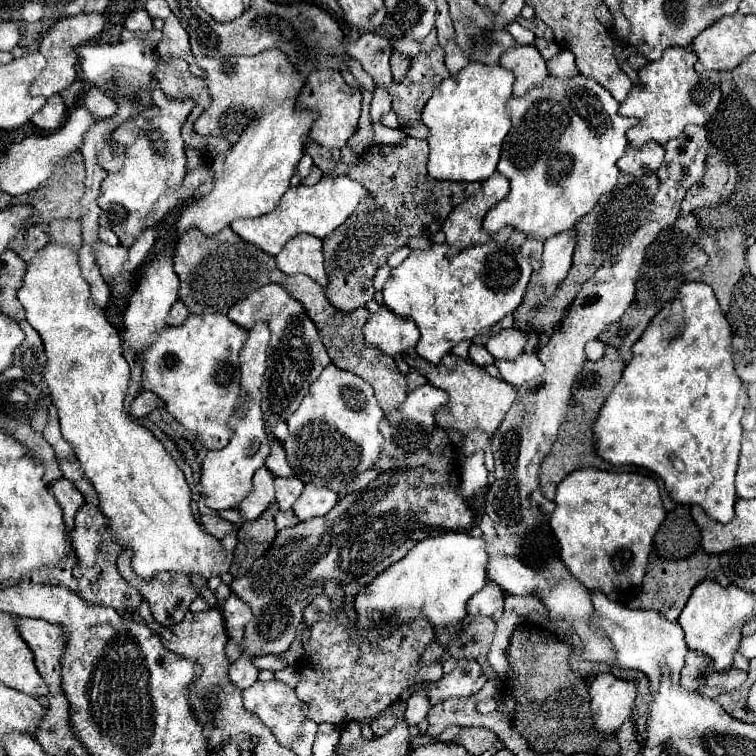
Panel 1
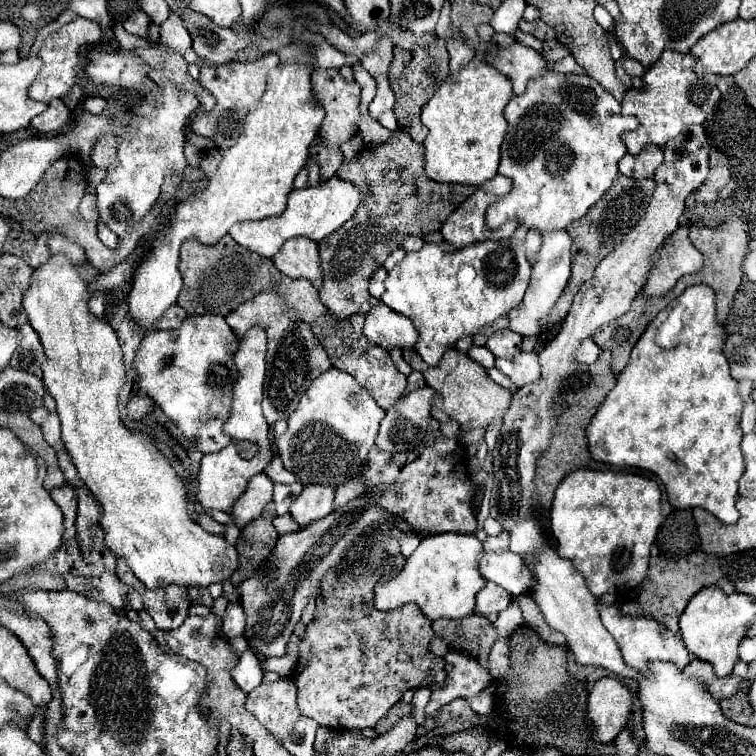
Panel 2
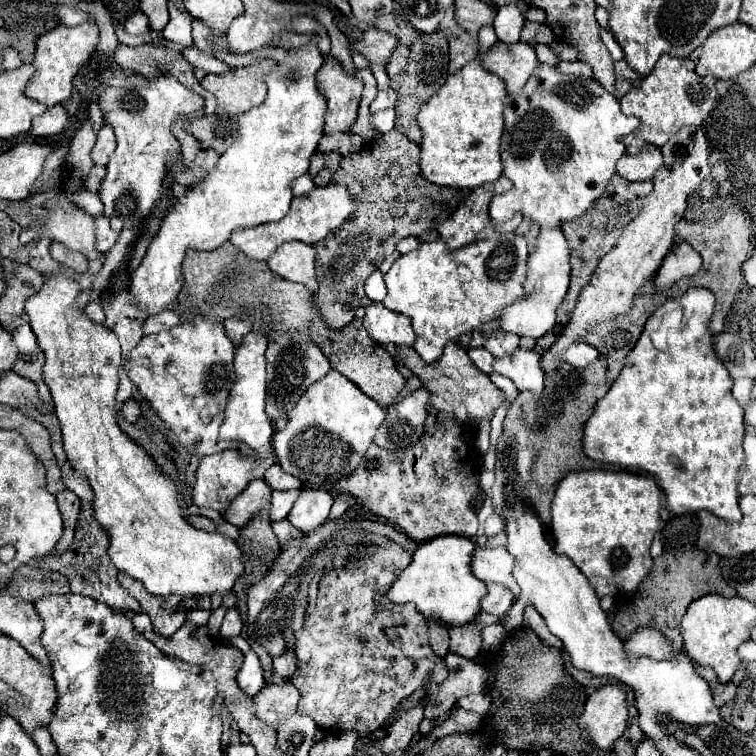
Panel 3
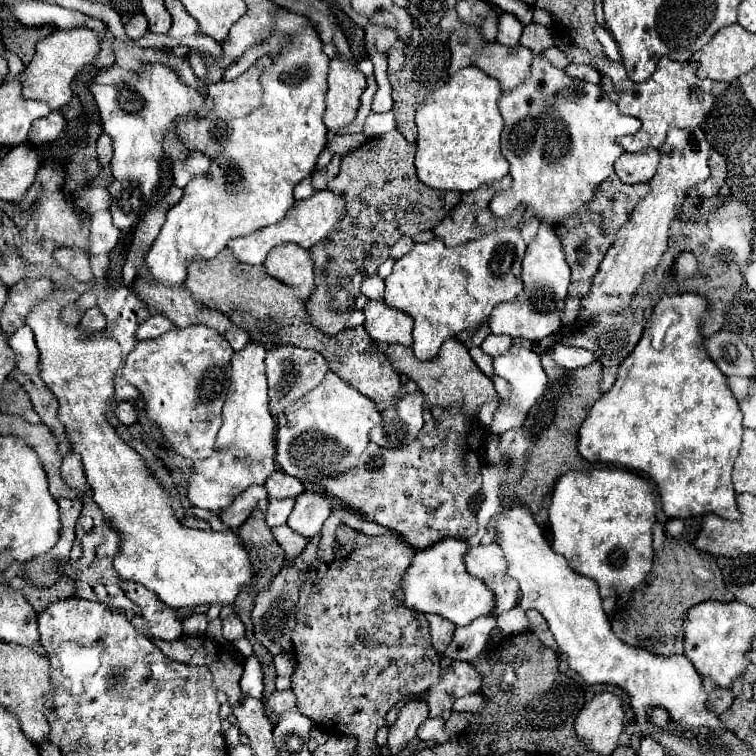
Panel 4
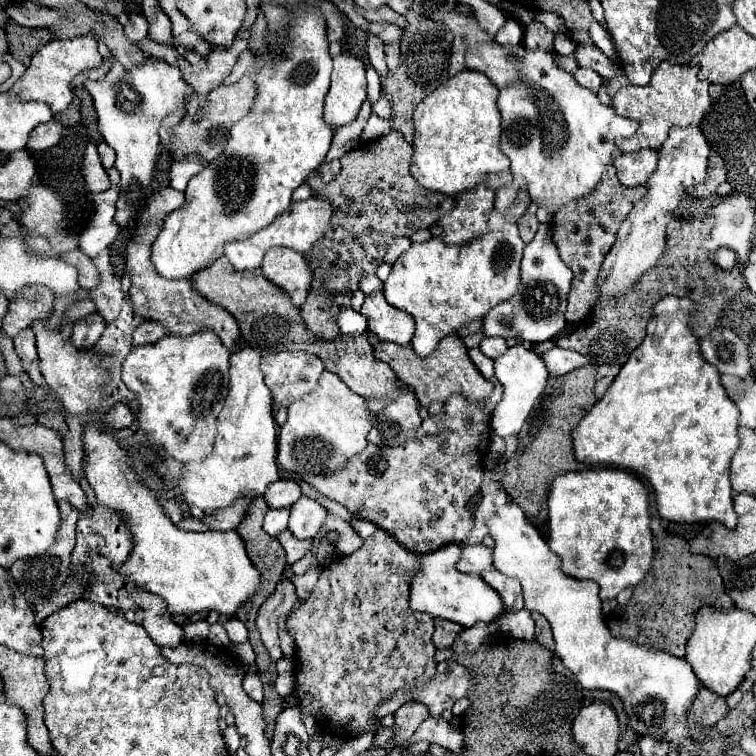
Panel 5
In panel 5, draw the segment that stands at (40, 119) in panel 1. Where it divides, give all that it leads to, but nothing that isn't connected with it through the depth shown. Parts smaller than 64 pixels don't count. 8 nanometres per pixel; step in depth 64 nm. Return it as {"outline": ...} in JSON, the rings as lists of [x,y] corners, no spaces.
{"outline":[[[50,120],[46,126],[38,126],[38,130],[34,130],[34,134],[30,134],[30,142],[28,142],[26,150],[32,156],[46,152],[58,144],[60,134],[62,134],[62,124],[58,124],[56,120]]]}

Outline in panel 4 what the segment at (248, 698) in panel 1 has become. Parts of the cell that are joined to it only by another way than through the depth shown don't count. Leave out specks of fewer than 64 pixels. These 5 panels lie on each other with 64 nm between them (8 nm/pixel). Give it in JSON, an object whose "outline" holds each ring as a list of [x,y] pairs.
{"outline":[[[284,690],[284,692],[274,692],[268,700],[266,700],[266,706],[270,712],[274,712],[274,716],[282,716],[286,710],[294,708],[296,706],[296,698],[294,698],[294,692],[292,690]]]}

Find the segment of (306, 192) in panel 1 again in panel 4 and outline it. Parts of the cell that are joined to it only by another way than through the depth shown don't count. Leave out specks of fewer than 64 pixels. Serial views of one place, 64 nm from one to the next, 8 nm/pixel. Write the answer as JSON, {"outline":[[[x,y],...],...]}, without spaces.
{"outline":[[[320,190],[316,192],[312,198],[306,198],[306,200],[298,200],[294,202],[294,206],[286,212],[286,216],[282,218],[282,222],[276,222],[272,226],[266,226],[262,230],[256,230],[254,234],[250,234],[248,238],[236,238],[236,240],[230,240],[228,242],[228,248],[232,250],[234,258],[238,262],[244,262],[244,264],[262,264],[266,254],[278,246],[278,244],[298,244],[300,248],[308,250],[310,246],[314,246],[316,242],[320,242],[332,228],[334,224],[342,218],[344,214],[344,202],[342,198],[334,196],[330,190]]]}

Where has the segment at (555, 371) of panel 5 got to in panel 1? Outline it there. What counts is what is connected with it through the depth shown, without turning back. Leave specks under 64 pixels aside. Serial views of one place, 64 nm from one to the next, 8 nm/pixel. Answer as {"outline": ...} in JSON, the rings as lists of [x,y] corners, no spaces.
{"outline":[[[590,340],[586,344],[586,360],[600,360],[604,354],[604,344],[600,340]]]}

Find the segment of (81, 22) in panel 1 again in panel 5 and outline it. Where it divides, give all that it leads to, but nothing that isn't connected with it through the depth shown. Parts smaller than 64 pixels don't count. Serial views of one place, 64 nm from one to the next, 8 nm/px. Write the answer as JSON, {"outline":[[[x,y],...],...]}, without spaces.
{"outline":[[[88,34],[74,40],[52,40],[32,56],[32,62],[26,68],[24,76],[12,86],[12,94],[16,94],[20,100],[44,102],[50,106],[52,114],[60,114],[62,110],[66,110],[66,106],[72,102],[74,96],[70,88],[70,80],[82,70],[98,68],[100,64],[102,64],[102,56],[98,54],[94,36]]]}

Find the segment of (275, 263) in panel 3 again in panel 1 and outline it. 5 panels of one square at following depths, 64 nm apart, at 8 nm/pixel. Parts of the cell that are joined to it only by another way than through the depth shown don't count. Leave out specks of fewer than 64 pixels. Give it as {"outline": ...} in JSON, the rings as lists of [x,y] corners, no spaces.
{"outline":[[[300,234],[286,242],[282,252],[276,256],[276,264],[284,274],[306,274],[320,286],[326,286],[328,278],[324,272],[322,240]]]}

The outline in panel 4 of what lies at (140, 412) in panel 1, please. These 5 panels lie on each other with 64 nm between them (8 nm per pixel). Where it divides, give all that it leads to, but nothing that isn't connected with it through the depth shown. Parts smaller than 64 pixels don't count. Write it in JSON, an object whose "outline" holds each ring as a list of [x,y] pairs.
{"outline":[[[120,402],[114,410],[114,416],[124,426],[130,426],[130,424],[136,422],[136,410],[134,410],[134,406],[130,406],[130,402]]]}

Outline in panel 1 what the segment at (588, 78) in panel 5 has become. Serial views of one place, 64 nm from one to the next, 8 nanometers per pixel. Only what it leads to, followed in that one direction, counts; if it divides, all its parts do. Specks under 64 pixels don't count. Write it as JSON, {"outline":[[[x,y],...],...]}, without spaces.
{"outline":[[[564,50],[562,54],[558,54],[556,58],[548,60],[548,72],[552,76],[558,76],[558,78],[570,78],[570,76],[576,76],[578,74],[578,68],[574,64],[574,54],[570,50]]]}

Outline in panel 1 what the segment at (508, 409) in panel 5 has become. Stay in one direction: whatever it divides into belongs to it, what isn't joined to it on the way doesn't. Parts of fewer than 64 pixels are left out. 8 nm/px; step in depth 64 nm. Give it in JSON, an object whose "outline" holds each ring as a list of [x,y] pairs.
{"outline":[[[520,354],[516,360],[496,360],[496,368],[500,370],[502,378],[512,386],[522,386],[524,382],[542,374],[544,366],[536,354]]]}

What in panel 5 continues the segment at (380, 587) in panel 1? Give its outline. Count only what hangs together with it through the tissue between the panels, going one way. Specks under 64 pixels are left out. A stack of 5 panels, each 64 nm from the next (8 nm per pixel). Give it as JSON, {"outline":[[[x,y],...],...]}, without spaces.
{"outline":[[[448,544],[432,554],[420,556],[422,568],[414,574],[410,584],[410,610],[426,612],[434,618],[446,618],[464,628],[474,626],[476,622],[494,622],[504,612],[502,598],[492,586],[488,586],[476,574],[462,574],[456,570],[456,560],[460,556],[458,544]]]}

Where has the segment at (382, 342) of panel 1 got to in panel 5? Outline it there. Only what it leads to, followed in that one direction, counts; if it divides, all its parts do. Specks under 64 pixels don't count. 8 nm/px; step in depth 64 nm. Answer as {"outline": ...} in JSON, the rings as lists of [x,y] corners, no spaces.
{"outline":[[[382,292],[366,296],[360,314],[368,318],[368,330],[374,332],[380,340],[400,346],[410,344],[414,334],[414,320],[410,318],[410,314],[390,306]]]}

